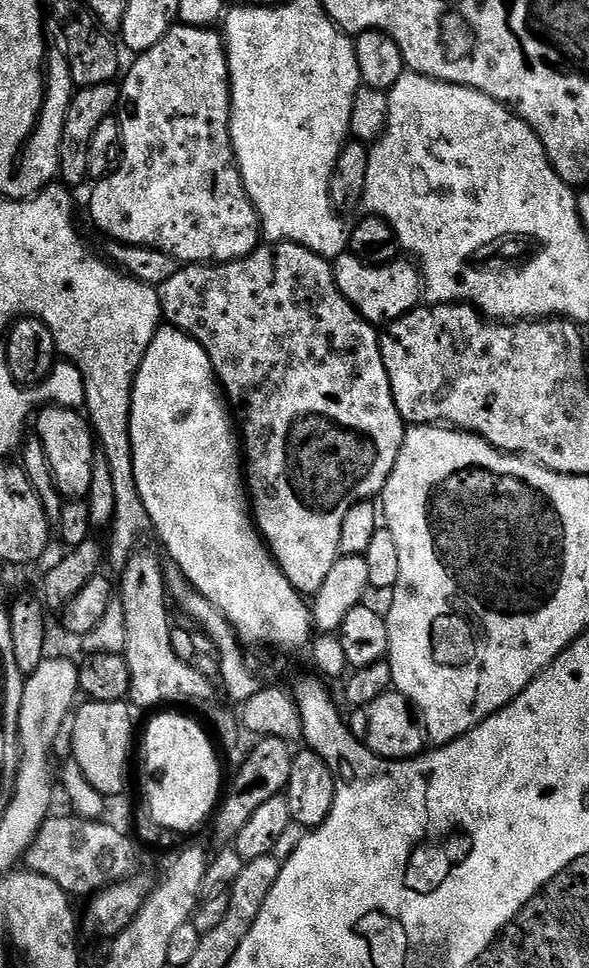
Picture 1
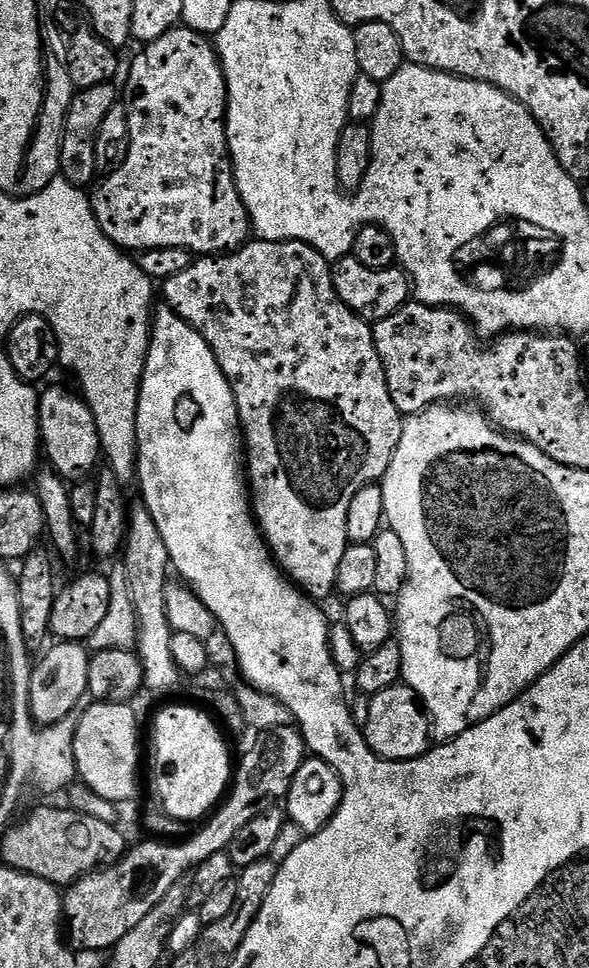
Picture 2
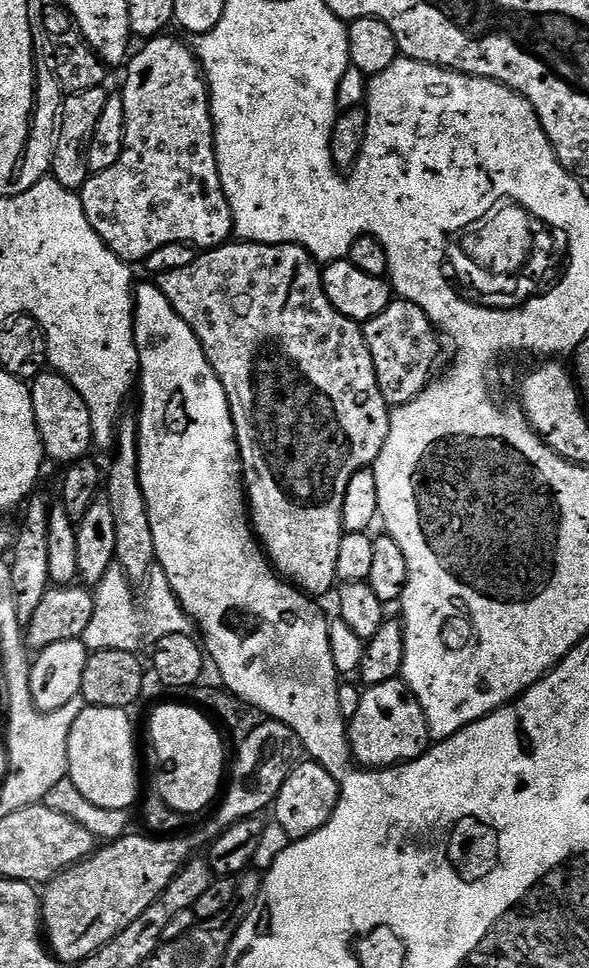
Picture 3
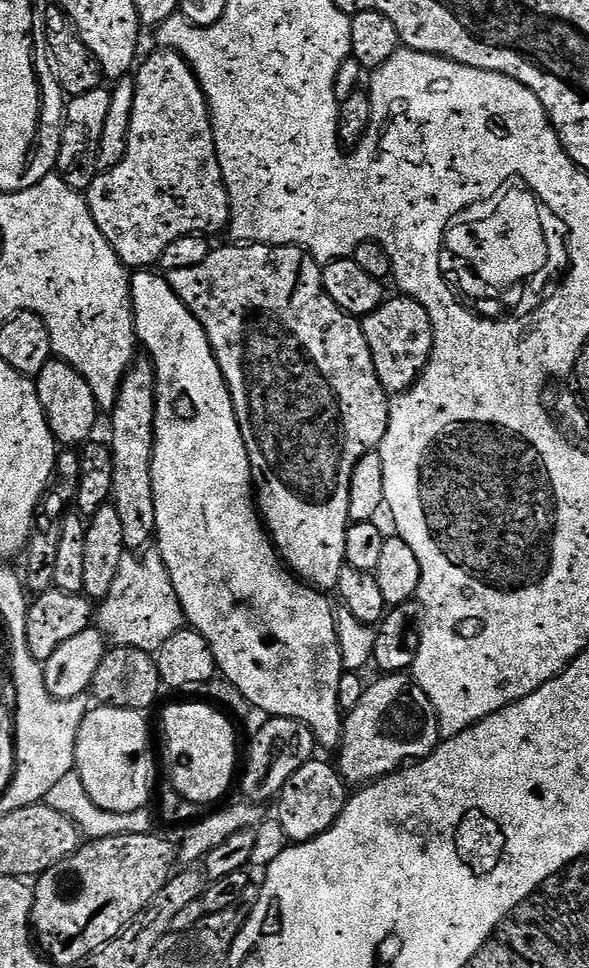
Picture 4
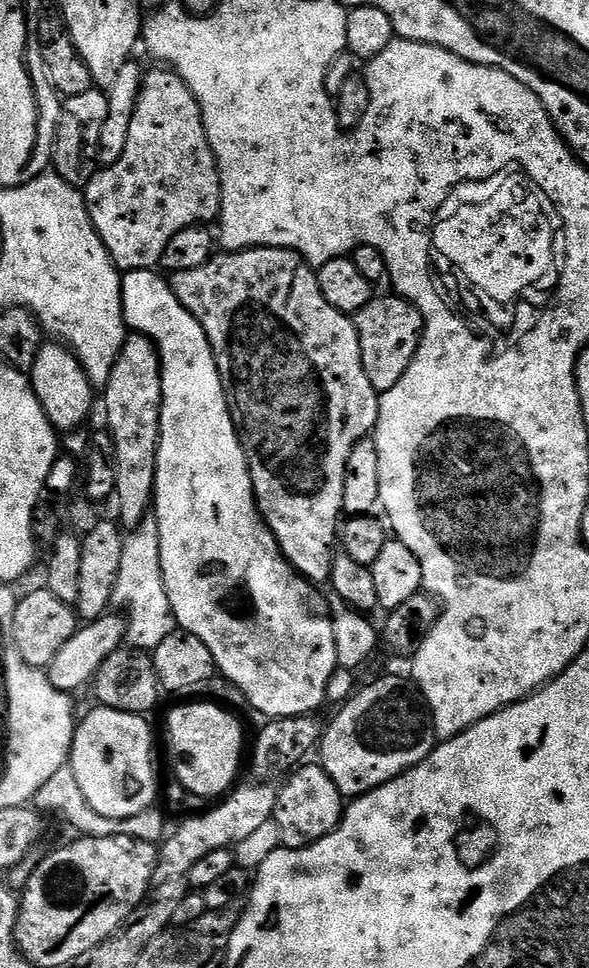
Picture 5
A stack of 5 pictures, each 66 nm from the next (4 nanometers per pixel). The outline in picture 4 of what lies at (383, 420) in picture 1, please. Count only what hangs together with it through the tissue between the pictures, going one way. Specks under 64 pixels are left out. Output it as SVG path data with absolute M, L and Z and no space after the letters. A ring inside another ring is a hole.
M232 242L229 248L213 247L209 251L208 257L202 262L198 262L198 266L186 266L186 270L174 270L167 273L166 279L174 294L178 296L181 302L190 310L190 314L204 327L206 338L210 342L212 352L216 356L218 366L224 375L224 381L228 387L228 393L232 399L234 406L234 414L236 421L240 427L242 434L242 442L246 446L246 454L248 461L252 467L252 483L254 485L254 500L258 505L261 520L264 521L265 529L272 538L273 544L276 546L277 553L285 565L303 583L325 593L331 593L335 589L338 578L342 574L342 570L346 567L344 554L346 552L346 534L350 527L348 518L348 503L350 502L350 482L352 481L352 471L358 461L362 459L367 452L374 452L379 449L380 443L384 441L384 435L388 429L388 405L389 397L386 395L383 386L378 382L376 371L372 369L372 359L370 358L370 350L364 343L357 343L357 348L348 348L344 352L344 348L336 339L339 338L340 332L336 328L331 328L324 320L332 320L338 316L337 309L326 306L326 300L323 296L323 285L320 278L314 278L314 270L312 270L312 296L308 292L308 300L304 300L304 296L298 294L298 302L300 304L300 312L296 310L294 316L300 316L298 320L294 318L294 322L288 324L290 318L288 312L292 308L294 300L294 290L298 288L300 282L300 274L302 274L302 262L308 257L308 253L302 248L289 246L286 244L262 244L259 242Z

